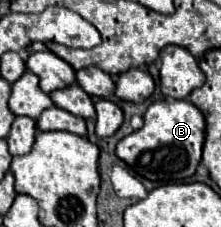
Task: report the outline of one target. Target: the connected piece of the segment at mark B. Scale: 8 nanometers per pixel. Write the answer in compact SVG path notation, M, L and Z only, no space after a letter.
M163 99L147 107L145 125L117 143L117 157L123 159L137 175L157 183L179 183L195 173L201 163L205 143L205 117L185 99Z

